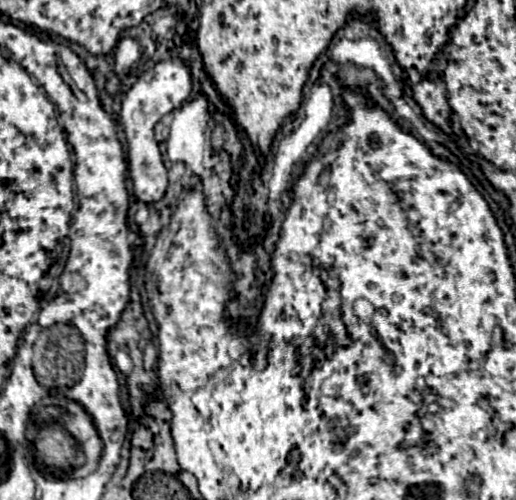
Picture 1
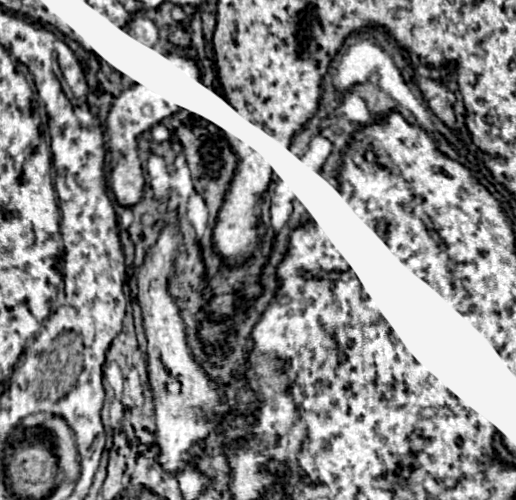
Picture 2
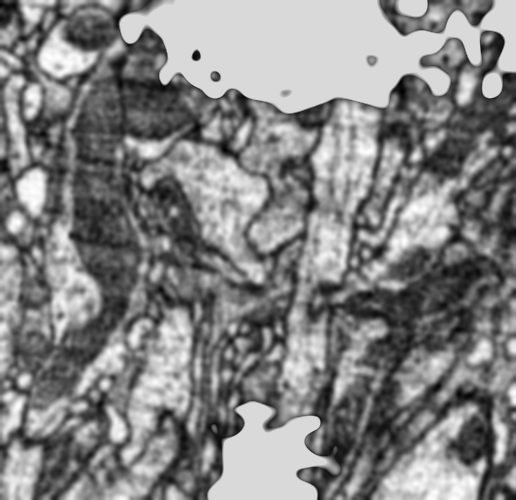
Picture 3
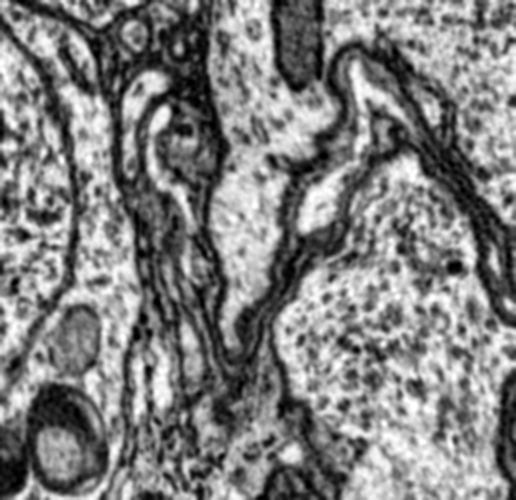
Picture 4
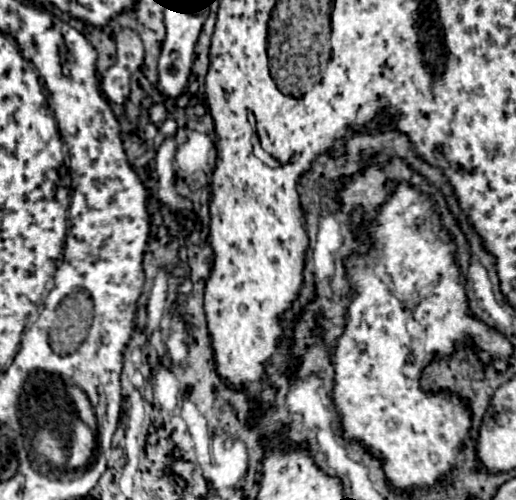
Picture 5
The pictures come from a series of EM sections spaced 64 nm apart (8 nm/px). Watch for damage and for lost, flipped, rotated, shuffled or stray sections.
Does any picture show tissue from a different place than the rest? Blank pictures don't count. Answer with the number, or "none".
3

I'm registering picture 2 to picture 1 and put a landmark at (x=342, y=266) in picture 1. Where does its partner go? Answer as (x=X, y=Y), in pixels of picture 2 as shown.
(x=337, y=281)

